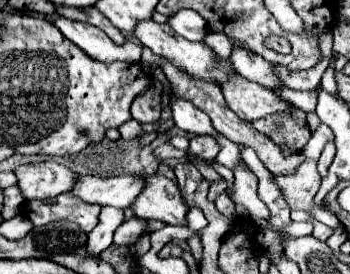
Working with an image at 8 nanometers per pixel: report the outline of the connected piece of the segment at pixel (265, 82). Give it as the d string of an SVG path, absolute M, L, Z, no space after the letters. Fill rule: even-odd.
M232 48L232 54L230 54L228 60L232 62L234 70L240 76L244 76L244 78L248 78L252 82L258 82L264 88L276 88L278 84L282 84L278 80L278 76L274 74L272 64L268 64L258 54L252 54L252 52L242 50L242 48Z

